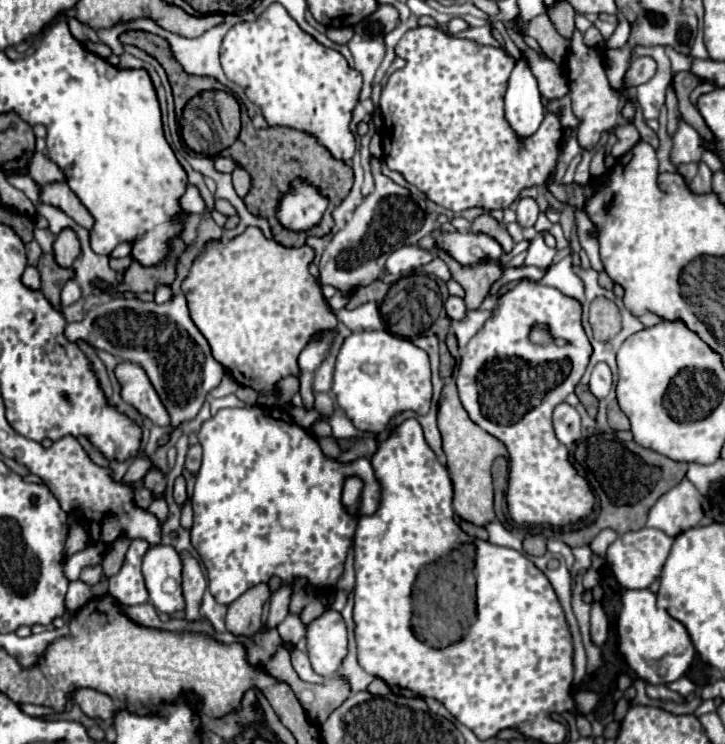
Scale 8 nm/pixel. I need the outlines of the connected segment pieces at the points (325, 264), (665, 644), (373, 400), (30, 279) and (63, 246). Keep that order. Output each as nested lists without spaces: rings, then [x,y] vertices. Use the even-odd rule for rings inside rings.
[[[371,158],[371,174],[375,178],[375,190],[355,208],[353,218],[345,224],[345,228],[331,238],[319,264],[321,282],[343,292],[351,292],[375,282],[391,252],[401,246],[417,244],[423,236],[429,236],[439,226],[431,214],[419,212],[419,198],[415,200],[407,188],[381,174],[381,158]]]
[[[649,588],[625,590],[621,596],[621,606],[623,608],[617,622],[619,650],[627,664],[637,672],[639,678],[651,684],[669,684],[681,678],[695,656],[687,628],[673,620],[665,610],[657,608],[657,596]]]
[[[385,330],[353,332],[345,338],[337,354],[333,394],[357,430],[379,434],[399,412],[429,412],[433,394],[429,356],[411,340]]]
[[[27,266],[25,268],[25,272],[23,272],[23,284],[29,286],[29,288],[33,288],[33,290],[39,290],[41,282],[39,282],[39,272],[37,272],[35,266]]]
[[[63,228],[55,242],[53,242],[53,252],[55,252],[55,260],[59,266],[69,268],[73,264],[73,260],[79,256],[79,240],[77,234],[71,228]]]

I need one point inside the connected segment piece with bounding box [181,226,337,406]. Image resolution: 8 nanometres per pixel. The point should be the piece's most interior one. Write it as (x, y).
(254, 300)

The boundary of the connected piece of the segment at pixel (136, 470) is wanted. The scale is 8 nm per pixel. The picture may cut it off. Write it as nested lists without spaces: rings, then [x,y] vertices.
[[[139,456],[139,458],[135,458],[133,464],[129,466],[123,482],[125,482],[125,484],[137,482],[137,480],[141,480],[149,470],[151,470],[151,458],[149,458],[149,456]]]

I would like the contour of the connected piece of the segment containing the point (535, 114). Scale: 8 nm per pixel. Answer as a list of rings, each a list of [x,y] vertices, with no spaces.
[[[525,60],[515,64],[509,78],[509,88],[505,94],[505,118],[519,140],[533,136],[545,118],[545,106],[541,102],[537,80]]]

